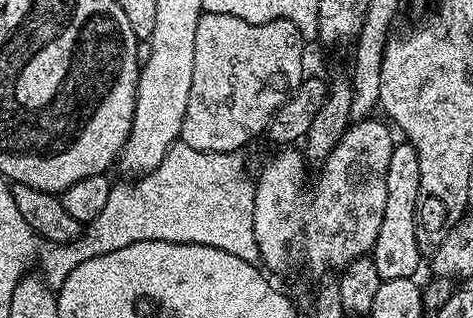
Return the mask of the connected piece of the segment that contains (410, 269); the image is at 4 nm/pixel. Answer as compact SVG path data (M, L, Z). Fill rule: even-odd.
M396 142L390 154L390 170L386 170L386 211L382 213L382 227L370 253L381 280L413 279L420 268L422 253L416 233L416 211L420 193L418 150L407 142Z

